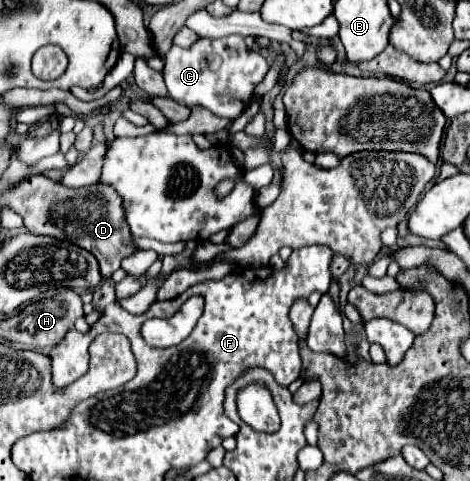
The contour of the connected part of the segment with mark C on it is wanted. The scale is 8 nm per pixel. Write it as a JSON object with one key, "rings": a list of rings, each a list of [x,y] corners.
{"rings":[[[229,35],[221,39],[201,39],[189,49],[173,45],[165,55],[163,77],[169,97],[175,101],[187,107],[205,105],[217,117],[237,119],[253,99],[253,89],[267,71],[269,65],[263,55],[247,49],[243,37]]]}

